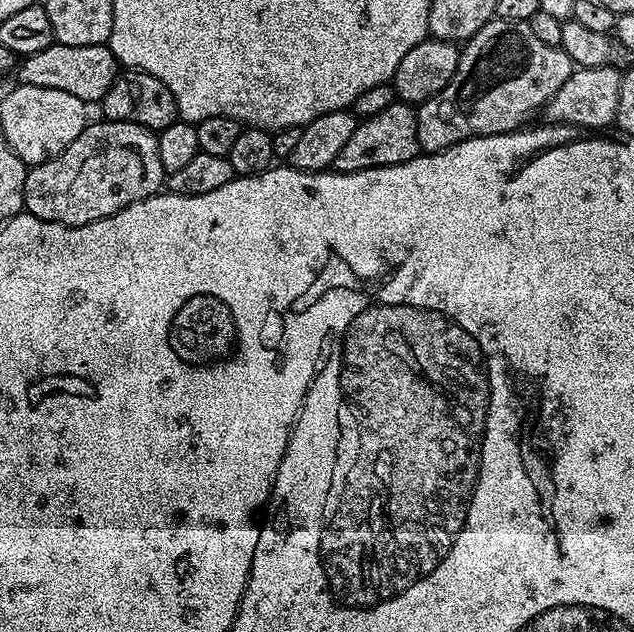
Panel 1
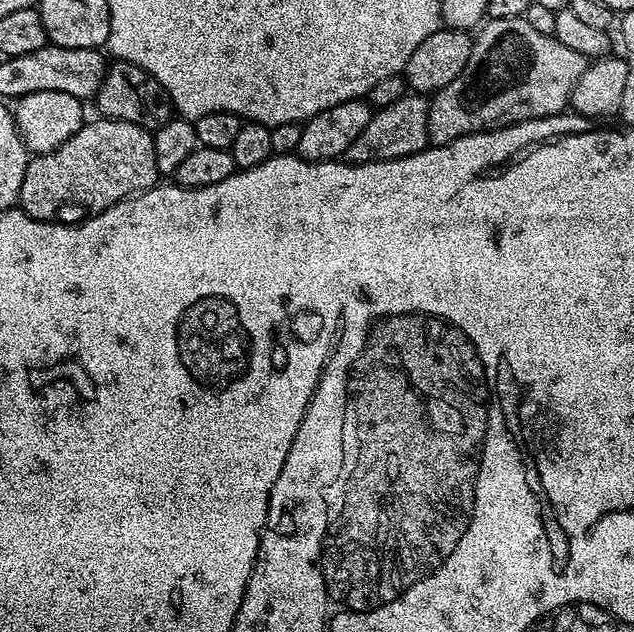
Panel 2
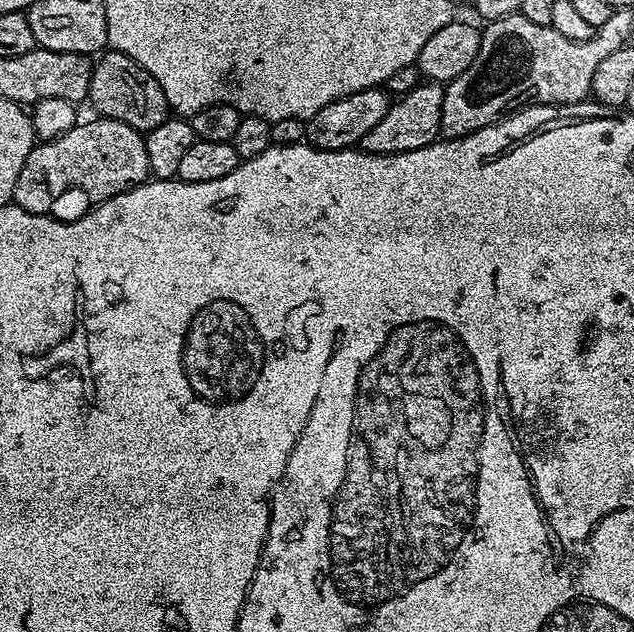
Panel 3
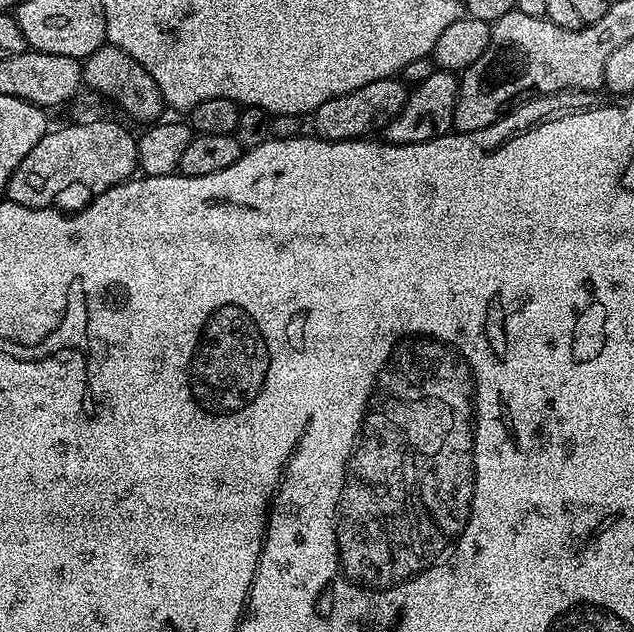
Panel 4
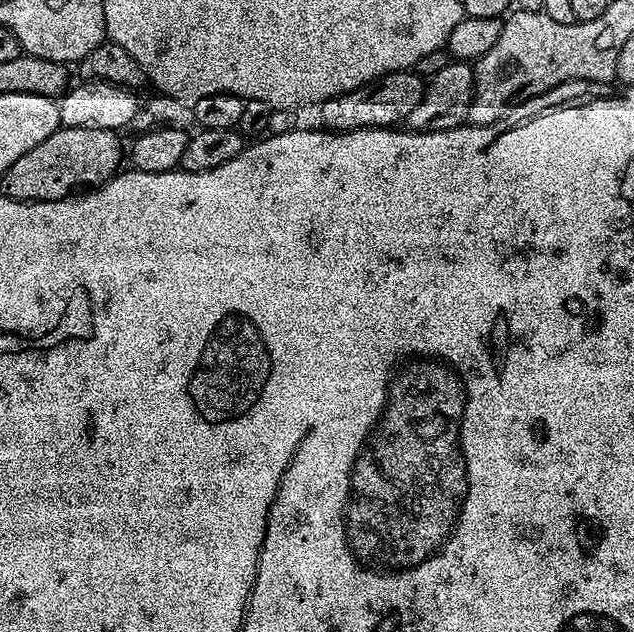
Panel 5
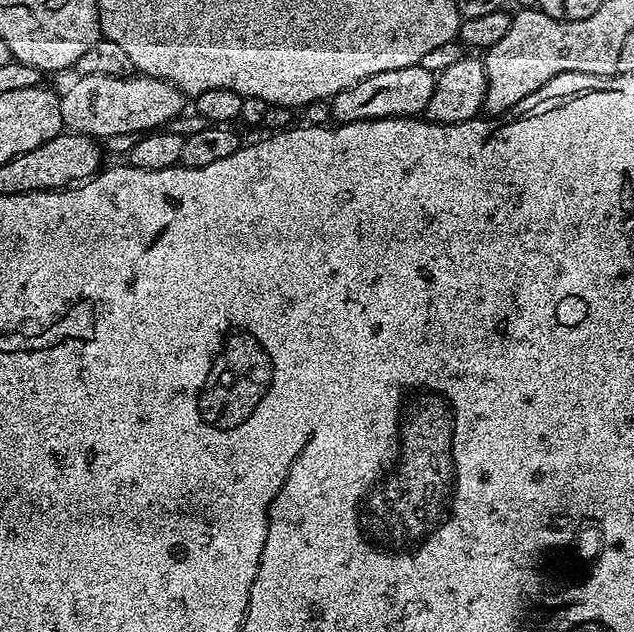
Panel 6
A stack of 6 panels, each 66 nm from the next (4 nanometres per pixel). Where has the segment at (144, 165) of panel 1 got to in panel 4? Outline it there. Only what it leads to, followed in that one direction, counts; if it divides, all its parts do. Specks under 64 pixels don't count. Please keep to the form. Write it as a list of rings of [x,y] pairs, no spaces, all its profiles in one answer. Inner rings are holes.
[[[88,120],[85,124],[68,124],[65,128],[49,130],[18,162],[18,170],[8,183],[7,199],[27,208],[50,208],[64,196],[67,188],[77,184],[88,194],[99,194],[133,179],[137,171],[137,137],[131,136],[112,120]],[[133,171],[133,172],[132,172]]]

